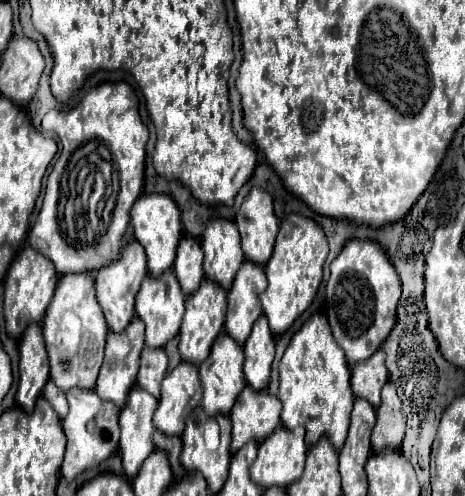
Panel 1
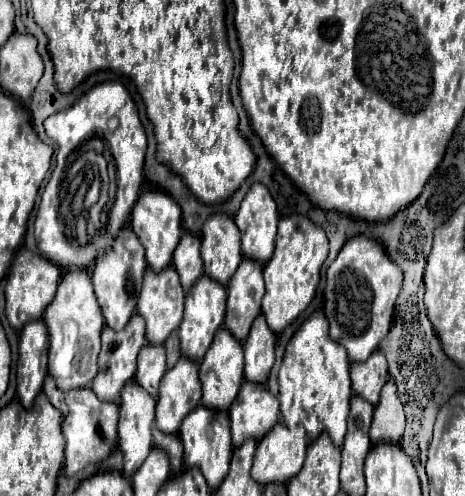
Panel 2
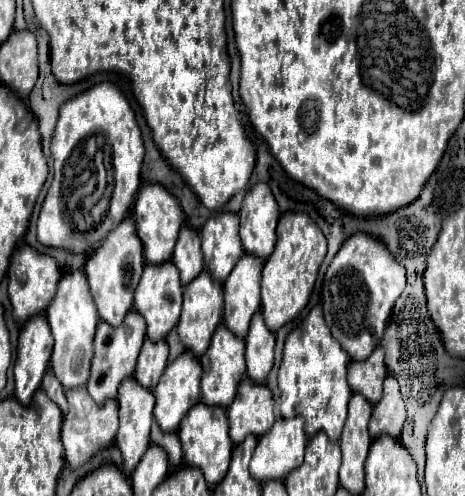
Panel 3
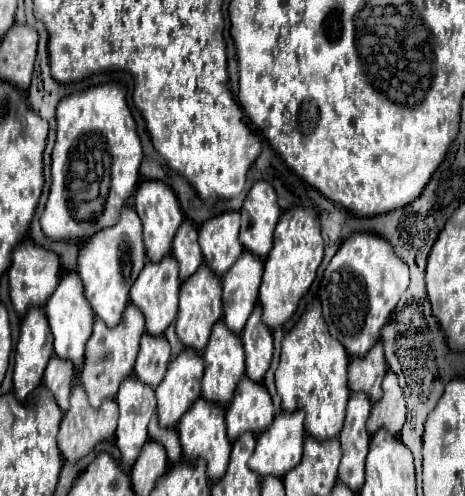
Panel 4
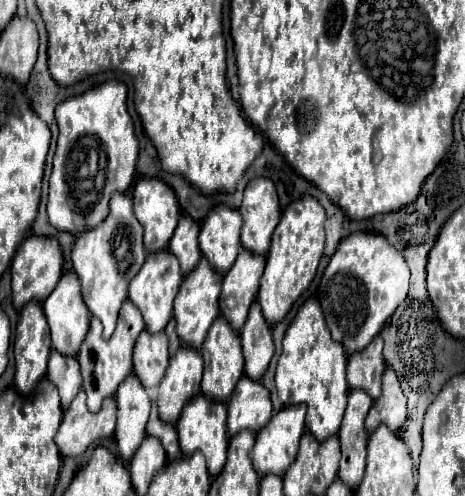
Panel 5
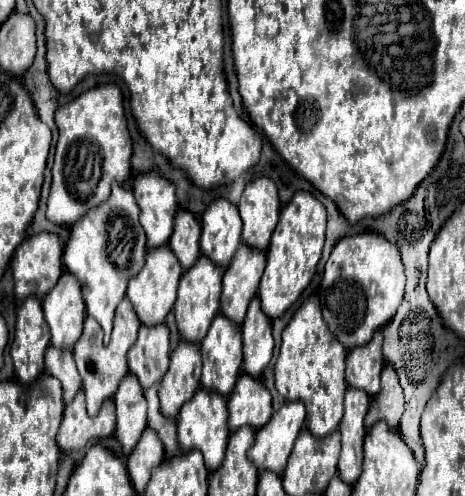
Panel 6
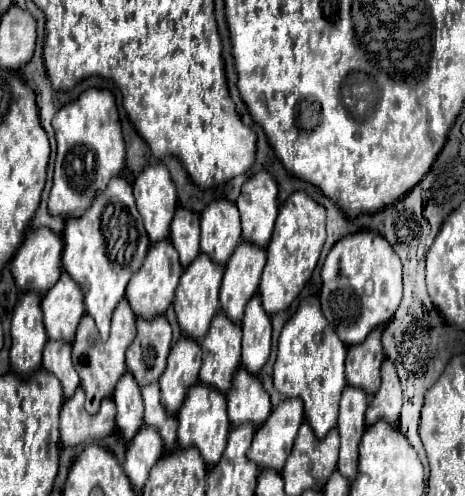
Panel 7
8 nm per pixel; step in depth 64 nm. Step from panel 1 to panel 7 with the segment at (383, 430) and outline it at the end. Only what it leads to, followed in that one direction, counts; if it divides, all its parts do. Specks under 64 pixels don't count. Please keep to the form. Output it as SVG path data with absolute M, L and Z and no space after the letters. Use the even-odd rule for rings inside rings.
M386 358L382 364L382 386L368 404L366 424L374 424L376 420L396 424L400 408L402 408L402 386L396 374L396 366L392 364L392 360Z

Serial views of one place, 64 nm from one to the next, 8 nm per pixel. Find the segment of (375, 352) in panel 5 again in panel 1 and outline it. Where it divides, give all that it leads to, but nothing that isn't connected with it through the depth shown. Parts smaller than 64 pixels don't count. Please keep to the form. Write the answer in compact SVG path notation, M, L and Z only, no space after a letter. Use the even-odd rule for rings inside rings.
M376 350L368 360L352 366L352 392L358 398L368 400L374 408L380 406L380 390L388 382L386 356L382 350Z

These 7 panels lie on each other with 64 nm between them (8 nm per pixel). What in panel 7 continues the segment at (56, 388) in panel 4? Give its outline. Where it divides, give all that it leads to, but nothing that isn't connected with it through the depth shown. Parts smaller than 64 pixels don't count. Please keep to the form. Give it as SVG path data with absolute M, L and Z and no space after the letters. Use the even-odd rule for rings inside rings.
M48 340L46 348L44 348L42 366L60 380L64 396L70 398L74 394L76 386L80 384L78 372L76 372L74 364L72 364L72 344Z

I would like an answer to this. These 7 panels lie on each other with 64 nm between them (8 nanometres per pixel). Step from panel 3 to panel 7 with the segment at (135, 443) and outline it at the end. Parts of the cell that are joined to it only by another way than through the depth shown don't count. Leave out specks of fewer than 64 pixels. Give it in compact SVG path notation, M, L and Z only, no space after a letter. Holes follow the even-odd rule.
M126 372L112 394L112 400L116 404L116 424L122 432L124 440L130 442L132 436L138 432L138 428L144 424L144 404L140 396L140 388L130 372Z

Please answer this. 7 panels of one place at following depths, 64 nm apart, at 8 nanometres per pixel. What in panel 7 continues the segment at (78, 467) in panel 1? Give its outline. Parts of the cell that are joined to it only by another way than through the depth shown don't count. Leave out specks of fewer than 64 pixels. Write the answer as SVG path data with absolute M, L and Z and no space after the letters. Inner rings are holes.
M76 388L74 396L64 400L60 410L60 442L64 446L78 446L80 442L104 438L116 426L116 410L110 398L102 400L100 410L92 416L84 410L84 390Z

